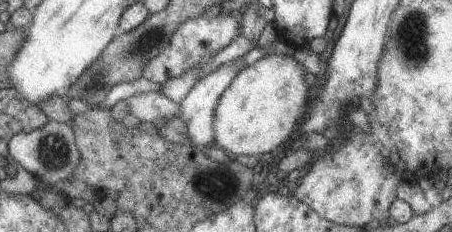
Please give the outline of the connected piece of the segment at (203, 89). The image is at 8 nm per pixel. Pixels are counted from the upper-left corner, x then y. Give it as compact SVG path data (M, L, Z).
M235 60L216 66L211 72L204 74L195 81L195 84L187 91L182 101L179 101L180 109L178 117L184 121L189 135L189 143L204 148L214 145L213 139L213 113L221 93L228 87L228 84L244 68L243 61Z

